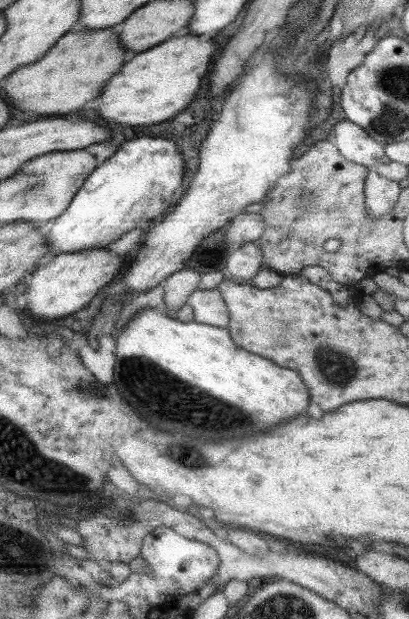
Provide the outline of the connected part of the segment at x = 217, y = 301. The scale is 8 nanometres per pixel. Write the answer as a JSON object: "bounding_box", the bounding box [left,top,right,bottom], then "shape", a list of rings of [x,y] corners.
{"bounding_box":[188,289,229,328],"shape":[[[217,289],[196,290],[190,296],[188,304],[192,306],[195,320],[201,323],[229,328],[229,310],[222,294]]]}

